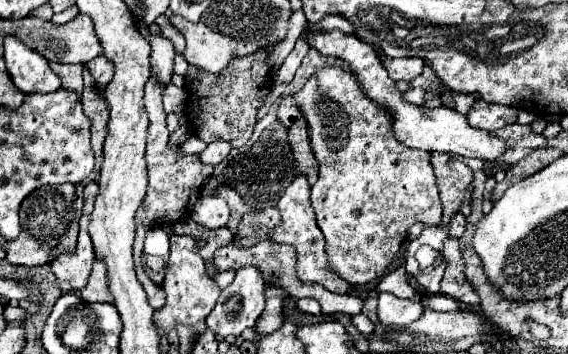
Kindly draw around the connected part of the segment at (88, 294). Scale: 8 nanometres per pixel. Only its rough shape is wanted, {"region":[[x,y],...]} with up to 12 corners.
{"region":[[95,260],[89,282],[81,288],[85,302],[113,302],[107,292],[107,269]]}

